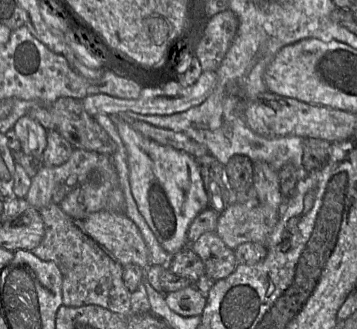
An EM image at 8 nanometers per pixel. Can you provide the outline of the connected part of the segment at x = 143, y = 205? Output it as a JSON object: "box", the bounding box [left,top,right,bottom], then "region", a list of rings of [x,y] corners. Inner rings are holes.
{"box":[113,116,208,255],"region":[[[125,116],[113,117],[127,150],[129,181],[138,209],[162,248],[174,255],[188,244],[187,231],[193,219],[208,207],[208,196],[190,154],[161,145],[136,131]]]}

